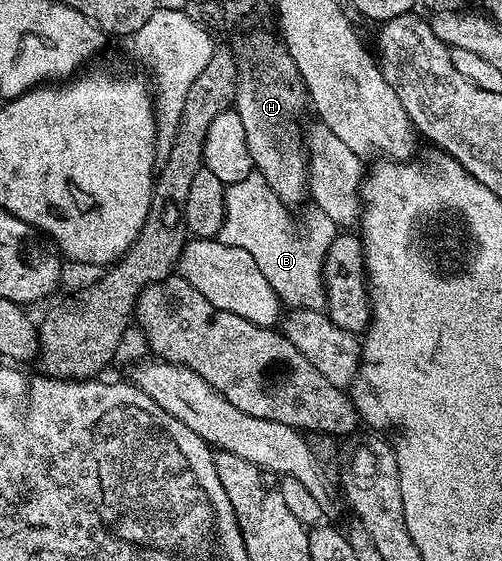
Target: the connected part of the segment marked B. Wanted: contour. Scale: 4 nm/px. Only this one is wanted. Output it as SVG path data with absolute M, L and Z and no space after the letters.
M253 172L245 180L227 186L225 220L218 239L233 248L245 248L245 252L257 260L257 268L261 268L265 280L269 280L288 307L324 312L327 297L323 287L323 261L329 244L333 244L337 227L325 212L312 209L310 213L307 226L311 231L307 238L302 238L287 215L290 214L288 207L272 192L266 180Z

